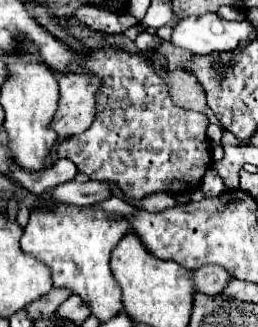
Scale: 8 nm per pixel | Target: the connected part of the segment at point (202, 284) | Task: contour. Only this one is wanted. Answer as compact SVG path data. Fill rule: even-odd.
M204 266L202 270L194 270L194 280L198 292L216 296L226 288L226 282L234 280L234 276L222 266Z

